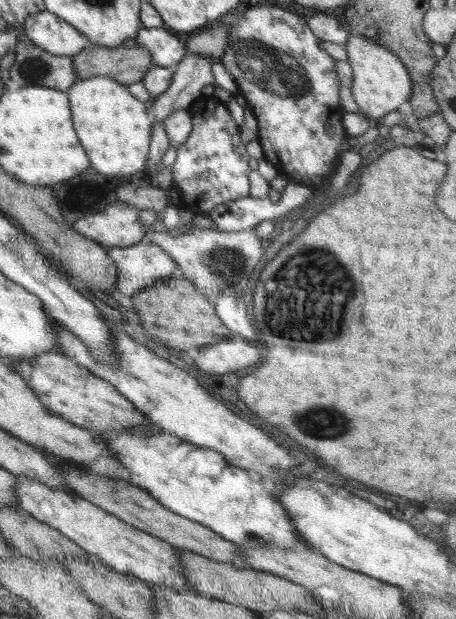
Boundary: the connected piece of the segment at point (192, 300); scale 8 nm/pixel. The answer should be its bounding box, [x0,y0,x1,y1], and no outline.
[132,275,232,353]

